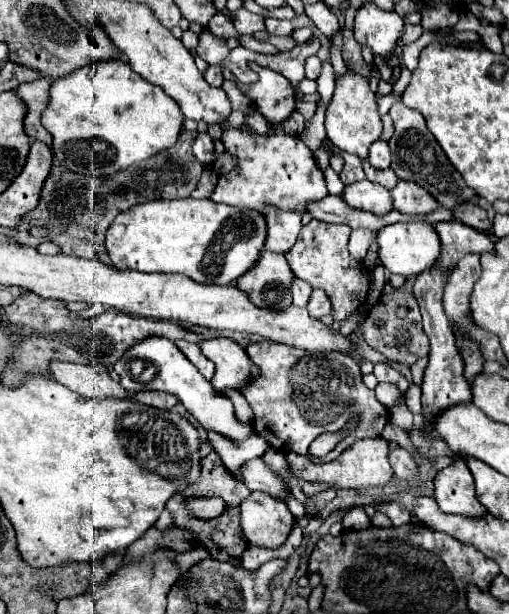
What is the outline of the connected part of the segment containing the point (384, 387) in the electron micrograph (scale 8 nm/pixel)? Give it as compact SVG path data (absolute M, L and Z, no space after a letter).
M378 384L374 390L376 390L378 402L384 404L386 408L392 408L396 404L402 404L404 398L406 398L406 394L398 386L394 386L394 384Z

